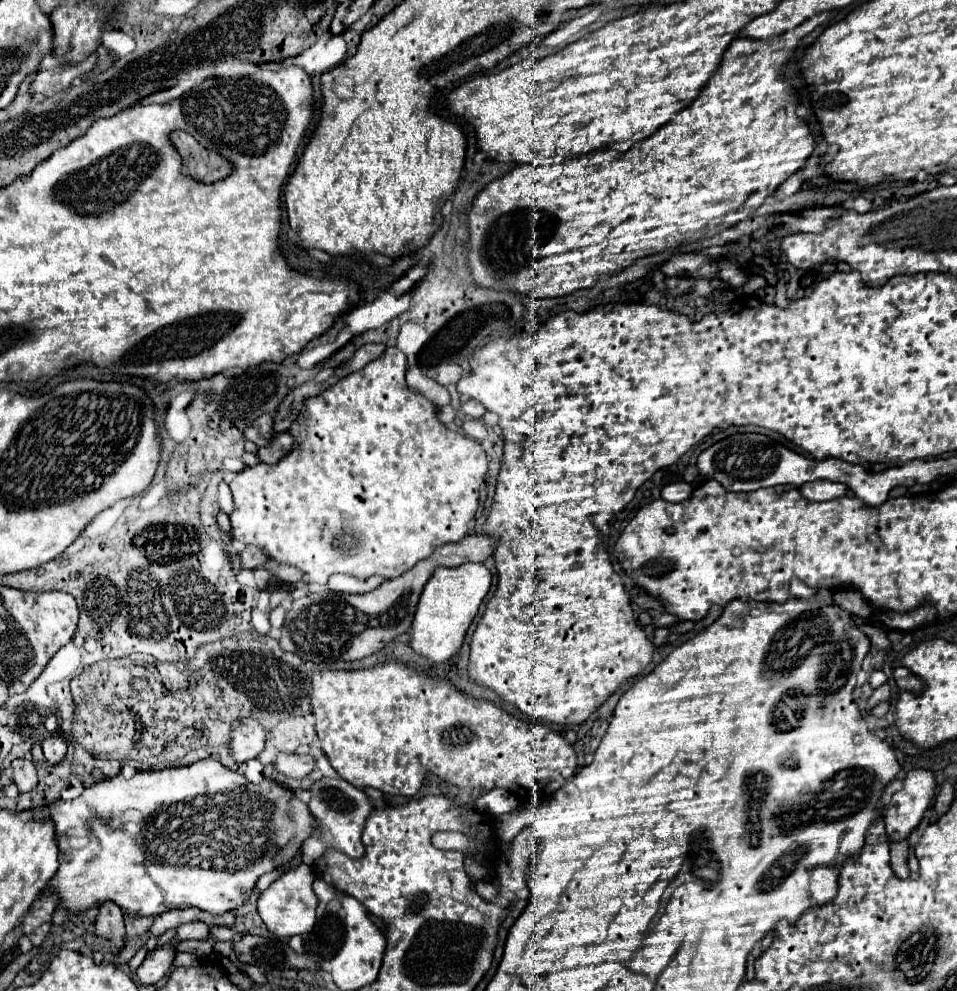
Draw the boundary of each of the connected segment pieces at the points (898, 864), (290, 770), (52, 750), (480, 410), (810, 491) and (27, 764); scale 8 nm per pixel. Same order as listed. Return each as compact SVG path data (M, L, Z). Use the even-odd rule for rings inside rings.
M907 841L901 843L891 843L891 867L899 879L909 877L909 867L907 867L907 855L909 855L909 845Z
M279 755L275 759L275 767L277 771L281 771L287 777L295 777L295 779L305 779L313 769L315 769L315 759L311 755Z
M59 731L51 733L49 737L43 739L43 753L45 753L45 759L49 763L61 761L65 757L65 751L67 751L67 741Z
M469 399L467 403L463 403L459 411L465 413L467 417L471 417L471 419L481 419L485 415L485 407L479 401L475 401L475 399Z
M813 481L813 483L803 483L799 487L799 493L809 499L809 501L829 501L835 497L843 497L849 489L843 483L833 483L833 481Z
M15 759L11 763L13 783L19 791L31 791L37 785L37 769L31 759Z

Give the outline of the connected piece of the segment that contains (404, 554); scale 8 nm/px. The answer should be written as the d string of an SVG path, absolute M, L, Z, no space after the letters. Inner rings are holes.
M387 347L379 359L367 363L361 371L349 373L339 383L335 383L331 389L327 389L315 397L307 397L299 417L289 427L289 433L295 439L289 455L285 455L275 465L257 463L253 467L245 467L243 471L235 473L233 481L229 483L233 501L235 501L235 509L229 515L231 539L239 541L243 545L253 545L253 547L263 549L263 553L277 563L301 569L303 573L307 573L309 583L325 585L327 579L335 573L357 575L357 579L369 579L369 575L383 575L387 579L399 577L401 573L415 567L419 561L427 559L437 547L447 545L447 543L457 543L459 539L469 535L471 527L475 523L477 507L479 507L479 487L483 485L485 473L487 473L485 451L477 441L473 441L457 431L447 429L437 419L437 407L429 399L425 399L423 395L419 395L407 387L405 371L407 371L407 357L397 347Z

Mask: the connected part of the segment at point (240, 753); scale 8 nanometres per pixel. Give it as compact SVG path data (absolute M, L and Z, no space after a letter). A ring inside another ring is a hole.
M241 719L233 725L231 733L231 751L235 761L243 763L255 759L265 747L265 729L257 719Z

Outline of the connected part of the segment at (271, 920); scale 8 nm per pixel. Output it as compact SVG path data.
M299 865L291 871L287 871L283 877L273 881L267 891L261 893L257 901L257 911L265 923L265 927L277 935L277 937L293 937L293 935L305 935L315 925L315 913L317 913L317 895L313 891L313 871L307 865Z

